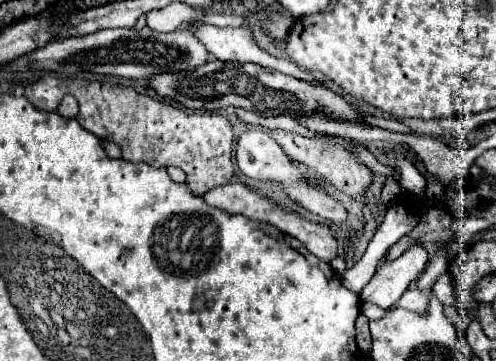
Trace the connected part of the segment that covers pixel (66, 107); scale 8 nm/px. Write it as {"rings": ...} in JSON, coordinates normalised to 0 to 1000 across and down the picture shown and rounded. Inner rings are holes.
{"rings":[[[133,260],[129,271],[125,271],[125,283],[121,283],[121,294],[117,294],[117,310],[129,321],[129,327],[149,327],[157,319],[159,291],[153,283],[153,271],[149,266],[141,266],[141,260]]]}

